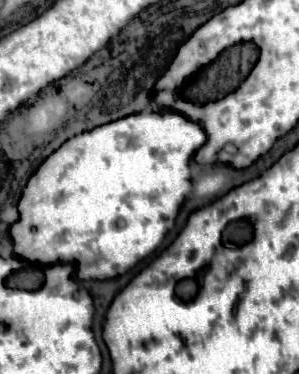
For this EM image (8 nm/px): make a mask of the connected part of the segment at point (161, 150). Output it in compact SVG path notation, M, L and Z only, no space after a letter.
M169 110L125 116L113 124L103 124L73 136L37 168L21 194L17 204L21 220L9 228L15 256L41 266L71 260L75 264L75 276L81 282L109 280L129 272L173 228L179 206L191 190L191 158L205 140L207 136L201 124Z

